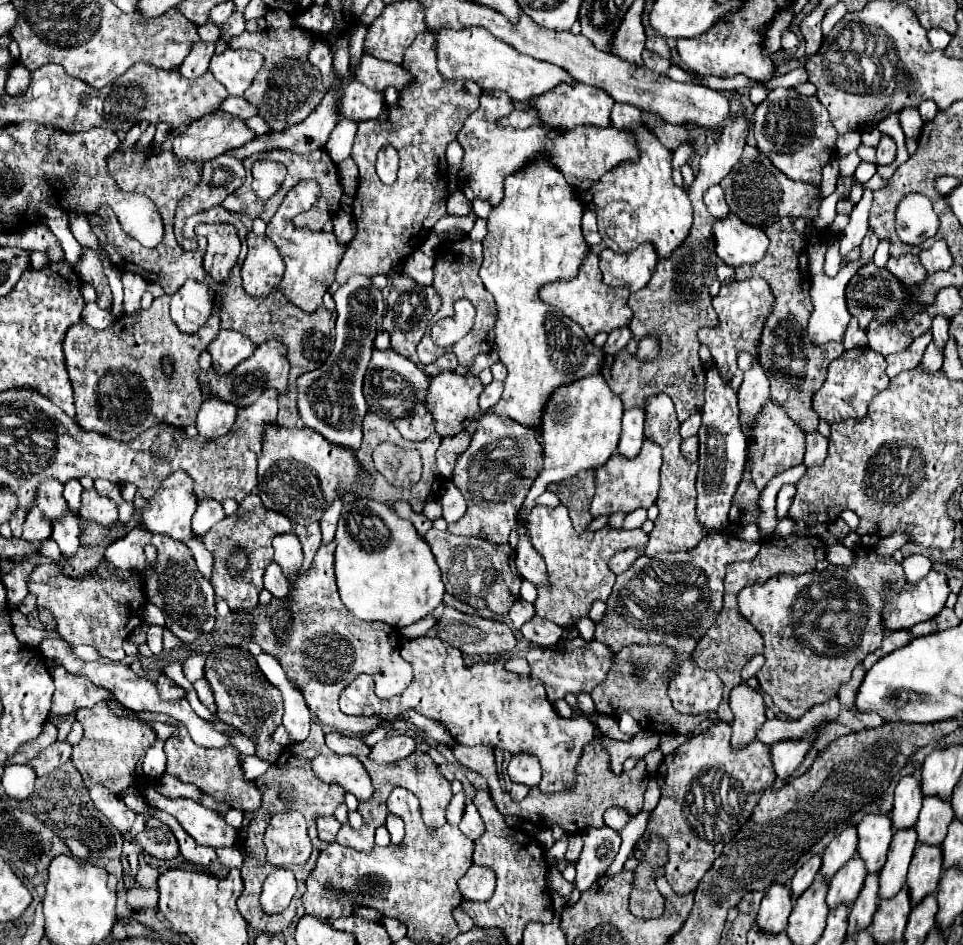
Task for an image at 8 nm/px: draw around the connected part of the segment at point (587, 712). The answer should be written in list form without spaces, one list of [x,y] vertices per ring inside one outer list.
[[[579,693],[577,699],[579,699],[579,707],[581,707],[581,711],[583,711],[585,717],[601,717],[603,715],[603,713],[597,711],[597,707],[595,707],[595,703],[593,703],[593,699],[591,699],[589,693]]]

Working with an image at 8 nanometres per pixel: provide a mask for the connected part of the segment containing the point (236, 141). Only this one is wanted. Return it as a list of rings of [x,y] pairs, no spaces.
[[[211,113],[211,115],[205,115],[197,121],[193,121],[185,131],[181,131],[175,139],[173,139],[173,155],[177,159],[177,165],[183,167],[185,163],[197,163],[197,165],[203,165],[207,163],[209,159],[215,159],[227,151],[233,151],[245,143],[249,143],[251,139],[255,137],[255,133],[237,117],[233,115],[227,115],[227,113]]]

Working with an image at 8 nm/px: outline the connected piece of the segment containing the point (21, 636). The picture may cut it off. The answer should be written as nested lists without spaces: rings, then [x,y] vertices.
[[[30,625],[23,627],[13,626],[13,632],[23,645],[30,647],[39,646],[44,638],[63,639],[55,629],[37,629]]]

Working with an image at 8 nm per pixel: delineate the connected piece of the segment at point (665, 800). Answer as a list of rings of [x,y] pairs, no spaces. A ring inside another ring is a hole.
[[[713,723],[705,735],[701,733],[695,739],[685,741],[681,747],[677,747],[677,751],[667,755],[663,759],[663,765],[659,767],[657,781],[661,787],[661,801],[651,811],[647,831],[643,837],[649,839],[651,835],[655,835],[667,845],[665,879],[669,881],[673,891],[677,891],[677,895],[687,895],[695,891],[695,887],[705,877],[713,861],[721,855],[729,839],[747,823],[763,791],[769,789],[777,777],[777,773],[773,771],[773,759],[771,759],[769,745],[761,741],[753,741],[745,749],[733,749],[729,745],[729,735],[731,735],[731,725]]]

